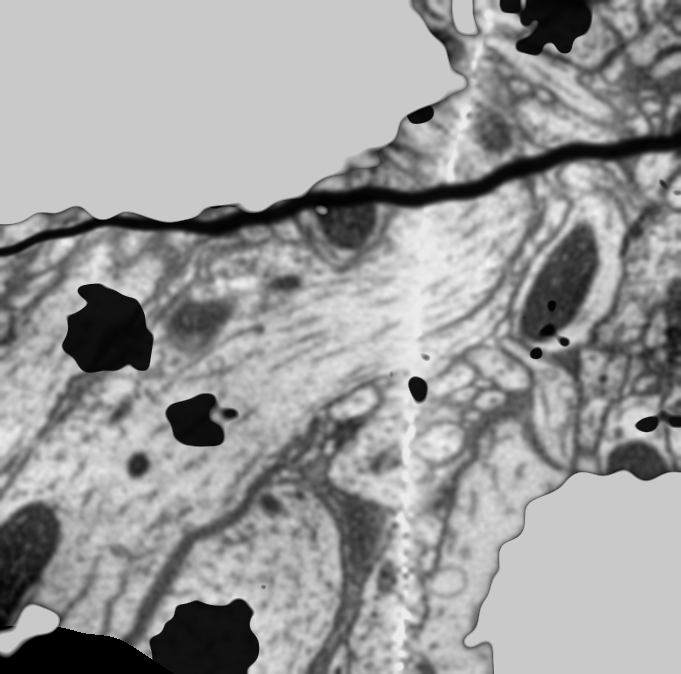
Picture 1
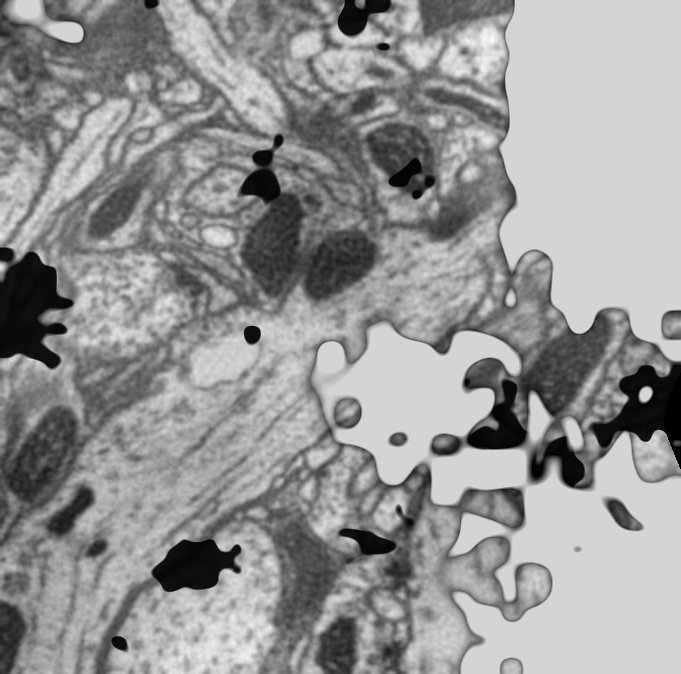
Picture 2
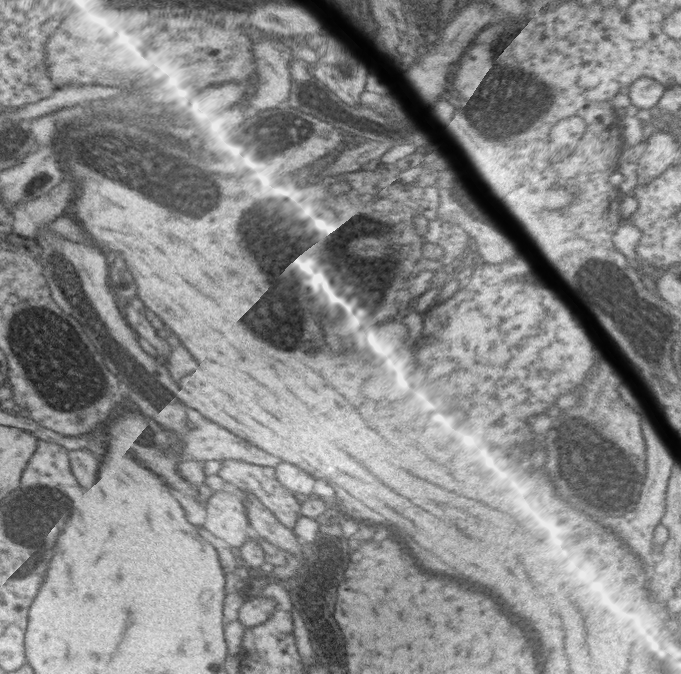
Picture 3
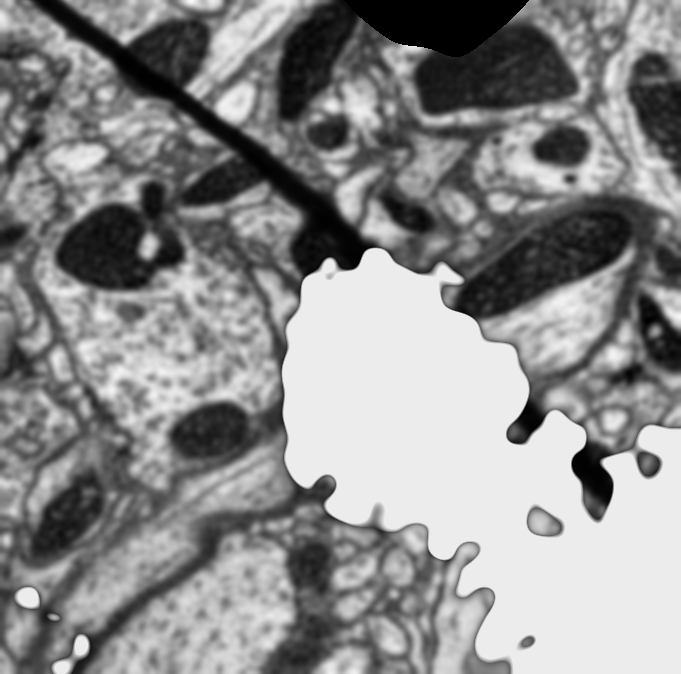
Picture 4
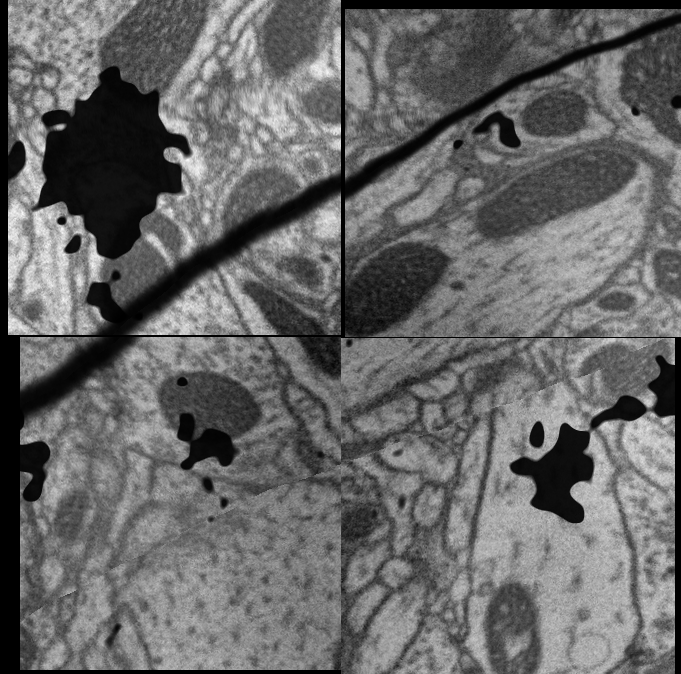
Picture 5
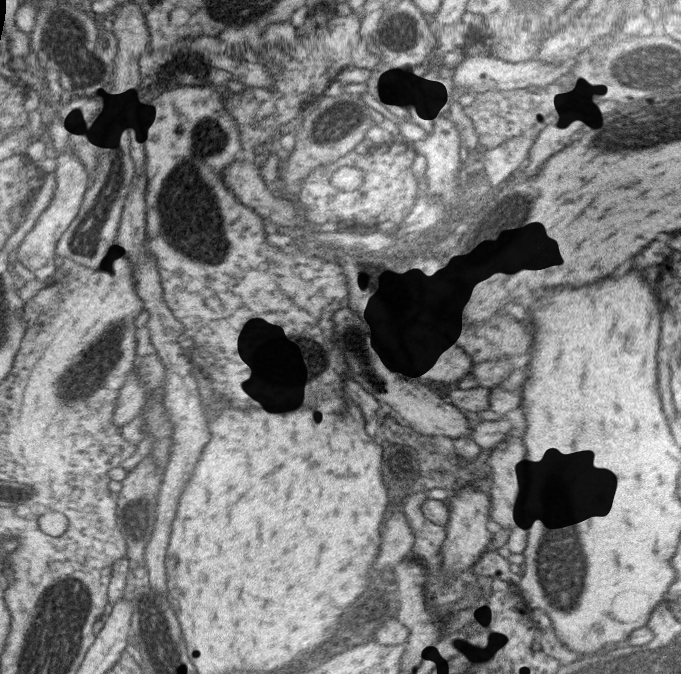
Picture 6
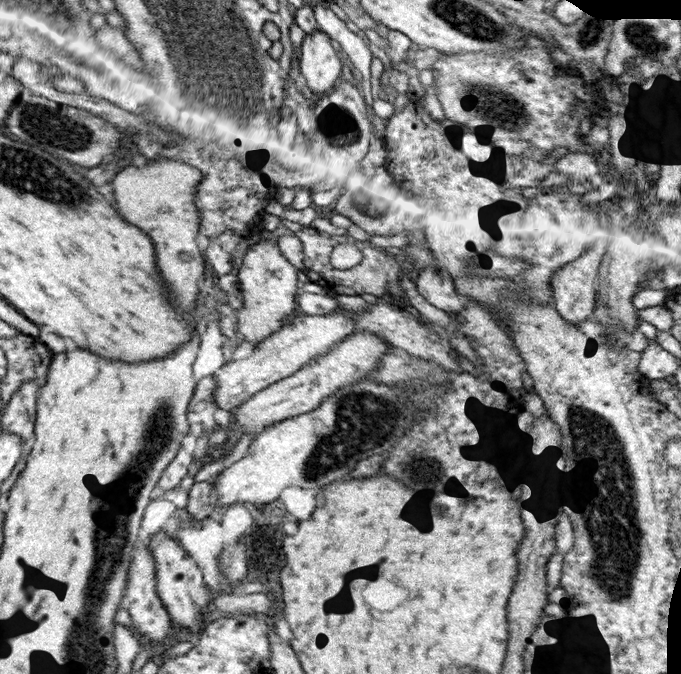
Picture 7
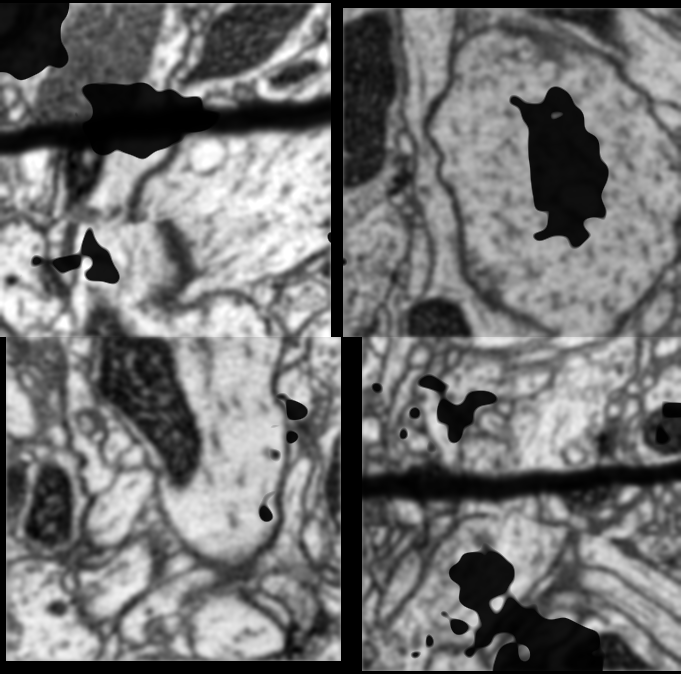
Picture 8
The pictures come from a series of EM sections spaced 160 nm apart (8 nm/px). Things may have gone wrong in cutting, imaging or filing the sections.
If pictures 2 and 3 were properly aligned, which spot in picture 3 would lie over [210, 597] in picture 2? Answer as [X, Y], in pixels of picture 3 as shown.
[399, 624]

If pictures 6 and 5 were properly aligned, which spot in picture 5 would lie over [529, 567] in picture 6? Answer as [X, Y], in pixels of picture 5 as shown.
[474, 622]

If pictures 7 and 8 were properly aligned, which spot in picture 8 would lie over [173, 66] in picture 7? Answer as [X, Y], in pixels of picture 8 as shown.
[146, 61]

